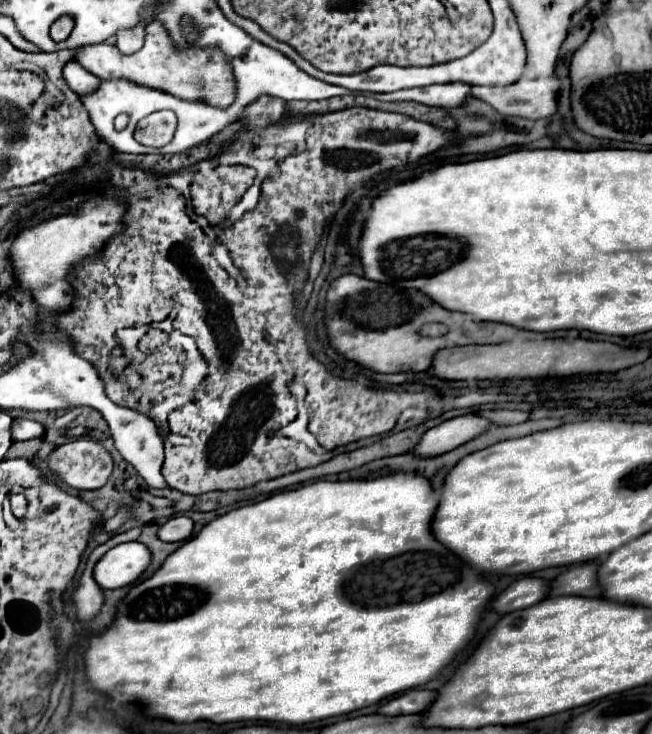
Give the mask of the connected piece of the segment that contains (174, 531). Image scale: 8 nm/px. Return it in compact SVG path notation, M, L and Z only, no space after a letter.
M171 518L167 520L159 530L157 530L157 538L163 542L181 542L187 540L191 536L193 530L193 522L189 518Z

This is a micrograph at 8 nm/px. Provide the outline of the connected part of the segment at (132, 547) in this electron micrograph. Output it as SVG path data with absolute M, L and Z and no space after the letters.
M127 542L111 548L95 564L93 578L101 588L123 588L135 582L149 566L151 554L141 542Z

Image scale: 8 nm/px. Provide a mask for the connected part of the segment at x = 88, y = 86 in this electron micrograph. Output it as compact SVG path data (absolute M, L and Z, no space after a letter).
M67 62L63 68L63 76L67 80L67 84L71 86L71 90L75 94L91 94L97 90L99 80L97 76L93 76L91 72L87 72L79 62Z

